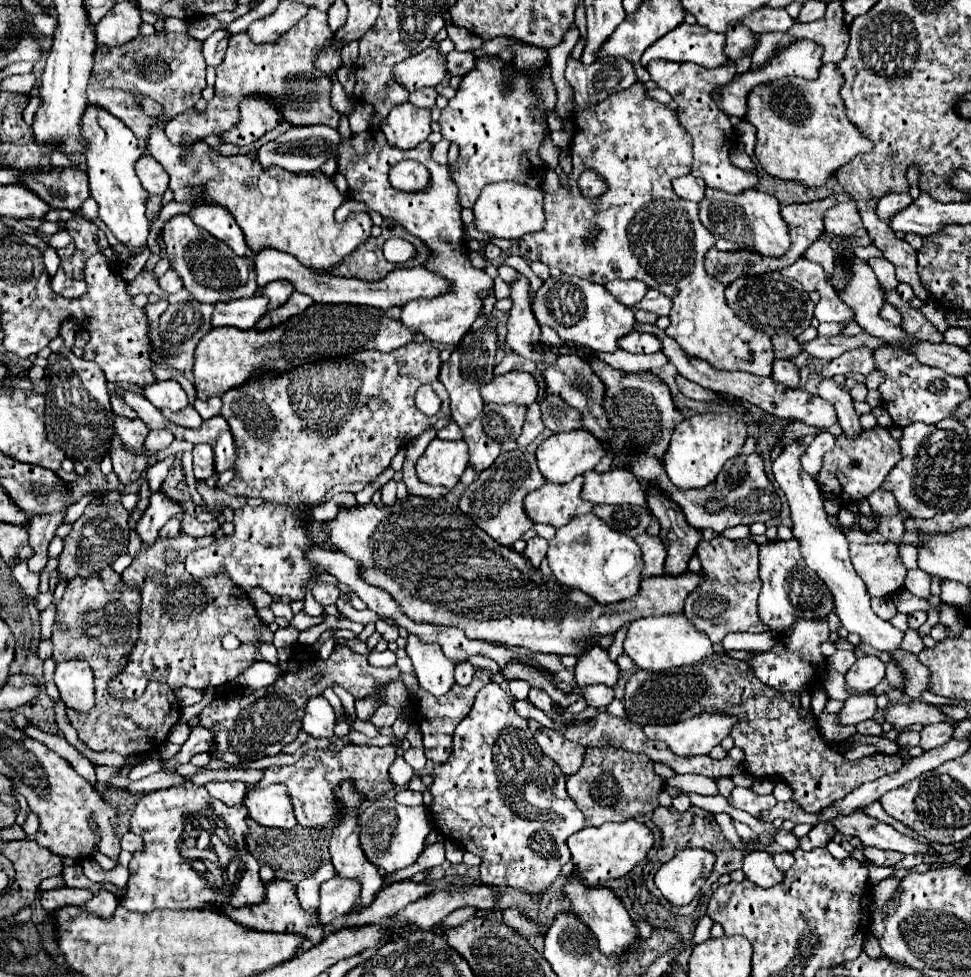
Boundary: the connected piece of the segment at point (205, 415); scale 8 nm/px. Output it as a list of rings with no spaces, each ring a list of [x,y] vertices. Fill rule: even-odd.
[[[213,396],[211,400],[205,400],[205,402],[201,402],[201,400],[195,402],[195,410],[201,414],[203,420],[209,420],[209,418],[217,416],[221,412],[221,406],[223,406],[223,402],[221,402],[219,396]]]

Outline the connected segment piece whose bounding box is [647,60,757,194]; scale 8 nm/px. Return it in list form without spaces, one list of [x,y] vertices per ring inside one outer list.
[[[653,60],[647,66],[651,80],[657,84],[657,88],[667,90],[673,100],[677,102],[677,116],[681,128],[685,128],[691,134],[693,140],[693,170],[691,174],[697,178],[703,178],[709,188],[717,188],[729,194],[739,194],[745,188],[755,188],[757,176],[753,172],[739,170],[729,160],[729,150],[733,142],[737,140],[735,128],[729,122],[729,116],[719,110],[717,102],[713,100],[713,92],[721,88],[721,84],[729,84],[729,80],[735,76],[735,64],[719,66],[719,68],[701,68],[693,62],[667,62],[667,60]]]

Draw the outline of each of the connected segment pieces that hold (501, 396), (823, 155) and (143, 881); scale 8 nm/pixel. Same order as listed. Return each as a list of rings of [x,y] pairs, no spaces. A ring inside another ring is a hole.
[[[509,372],[481,386],[481,398],[493,404],[523,404],[537,402],[537,380],[525,372]]]
[[[823,64],[817,80],[803,80],[797,76],[781,78],[769,86],[759,86],[749,94],[749,112],[745,120],[757,128],[755,156],[769,176],[797,182],[805,188],[821,188],[841,166],[851,162],[857,154],[873,150],[871,140],[861,136],[857,126],[851,124],[851,120],[845,116],[845,106],[839,96],[841,86],[843,76],[839,68],[835,64]]]
[[[189,782],[145,794],[131,816],[131,832],[143,838],[143,850],[133,854],[133,860],[129,864],[129,888],[121,904],[133,912],[187,910],[205,908],[207,904],[227,904],[233,908],[261,904],[261,900],[265,900],[265,882],[259,876],[259,862],[245,848],[245,816],[247,808],[243,804],[221,804],[203,786],[195,786]]]

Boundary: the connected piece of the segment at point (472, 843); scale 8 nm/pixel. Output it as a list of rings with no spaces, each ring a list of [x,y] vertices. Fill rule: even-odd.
[[[489,682],[479,690],[471,712],[455,730],[455,748],[449,760],[437,764],[431,776],[431,814],[439,832],[447,840],[455,840],[465,850],[481,856],[481,880],[485,884],[511,886],[539,902],[539,894],[553,884],[563,864],[571,860],[567,838],[585,828],[585,818],[565,790],[565,774],[539,750],[527,720],[515,712],[513,698],[497,682]]]

